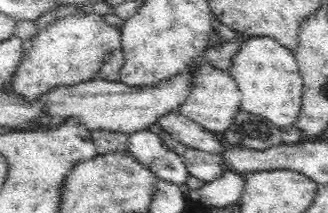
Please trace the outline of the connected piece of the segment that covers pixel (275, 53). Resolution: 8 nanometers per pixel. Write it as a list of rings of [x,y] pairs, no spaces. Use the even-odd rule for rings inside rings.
[[[269,36],[246,39],[240,43],[239,49],[238,54],[232,56],[232,68],[228,73],[235,80],[241,92],[240,109],[255,115],[262,114],[265,119],[270,120],[279,129],[281,127],[290,128],[299,115],[303,92],[303,80],[299,73],[295,53]]]

